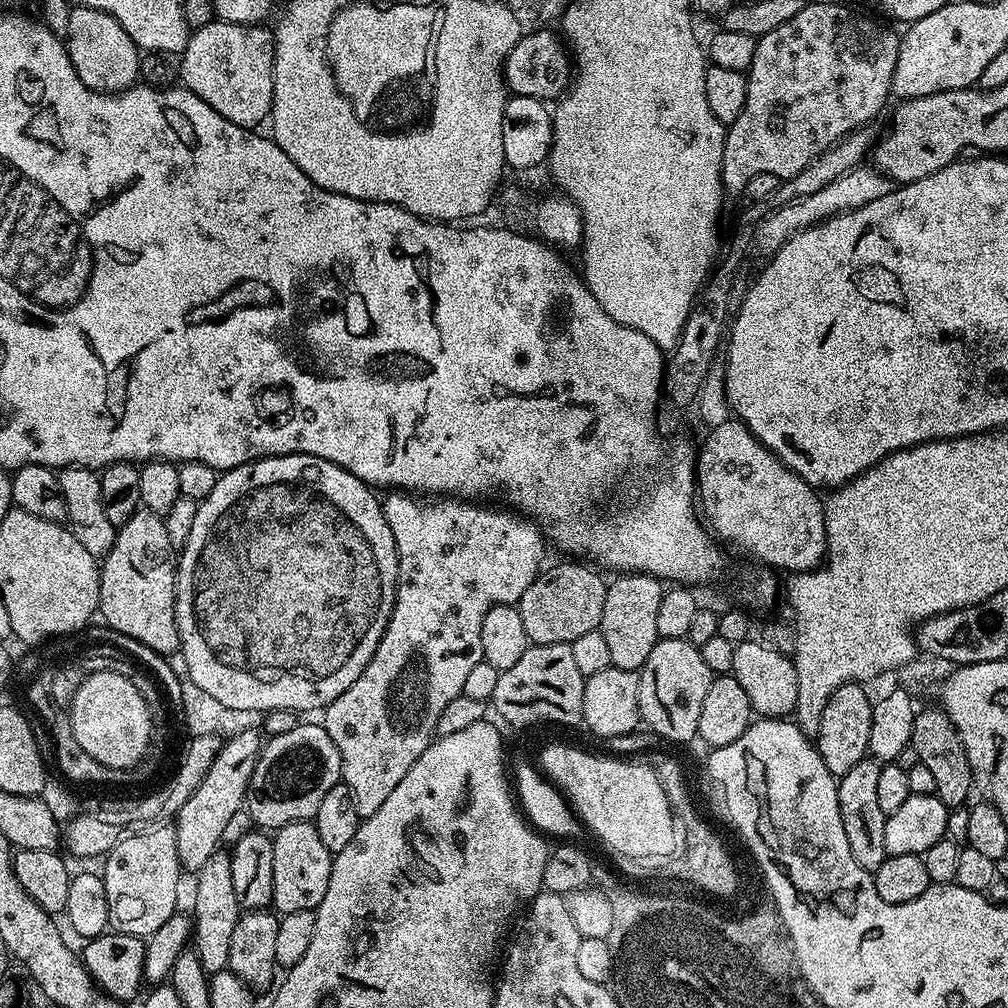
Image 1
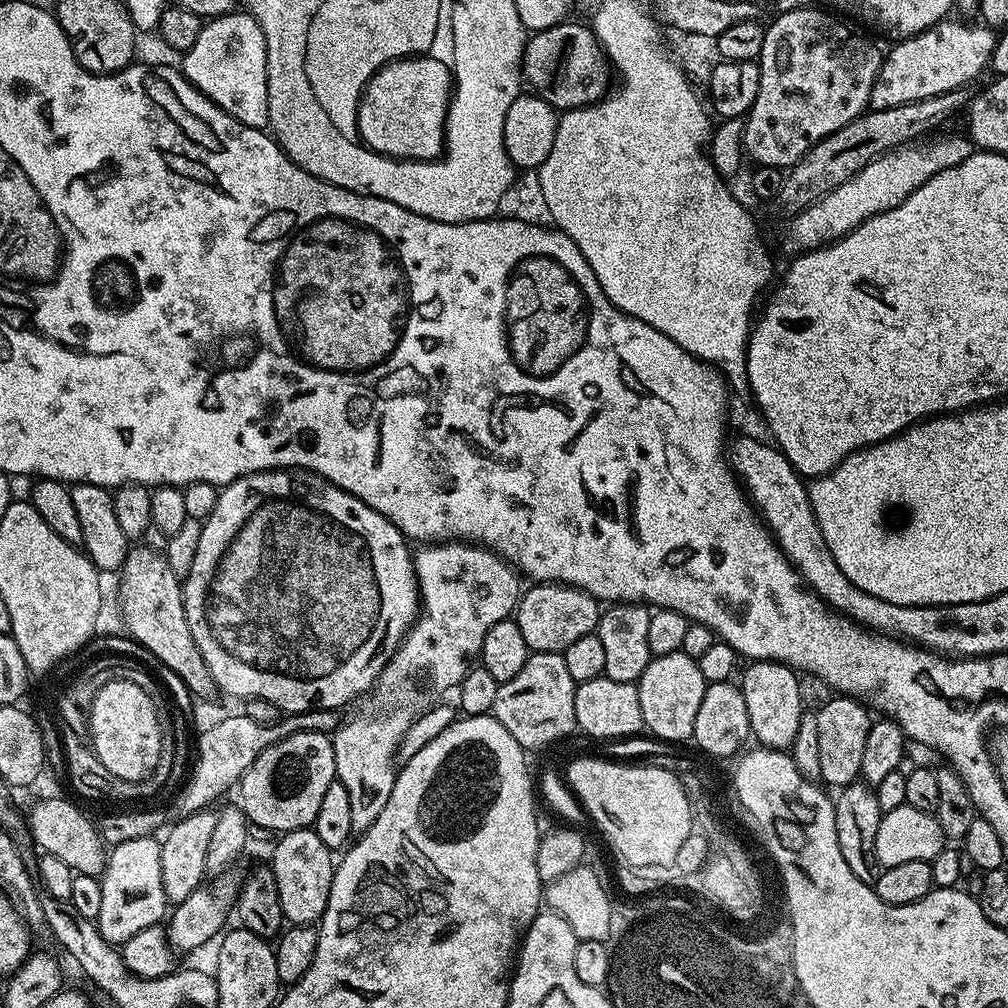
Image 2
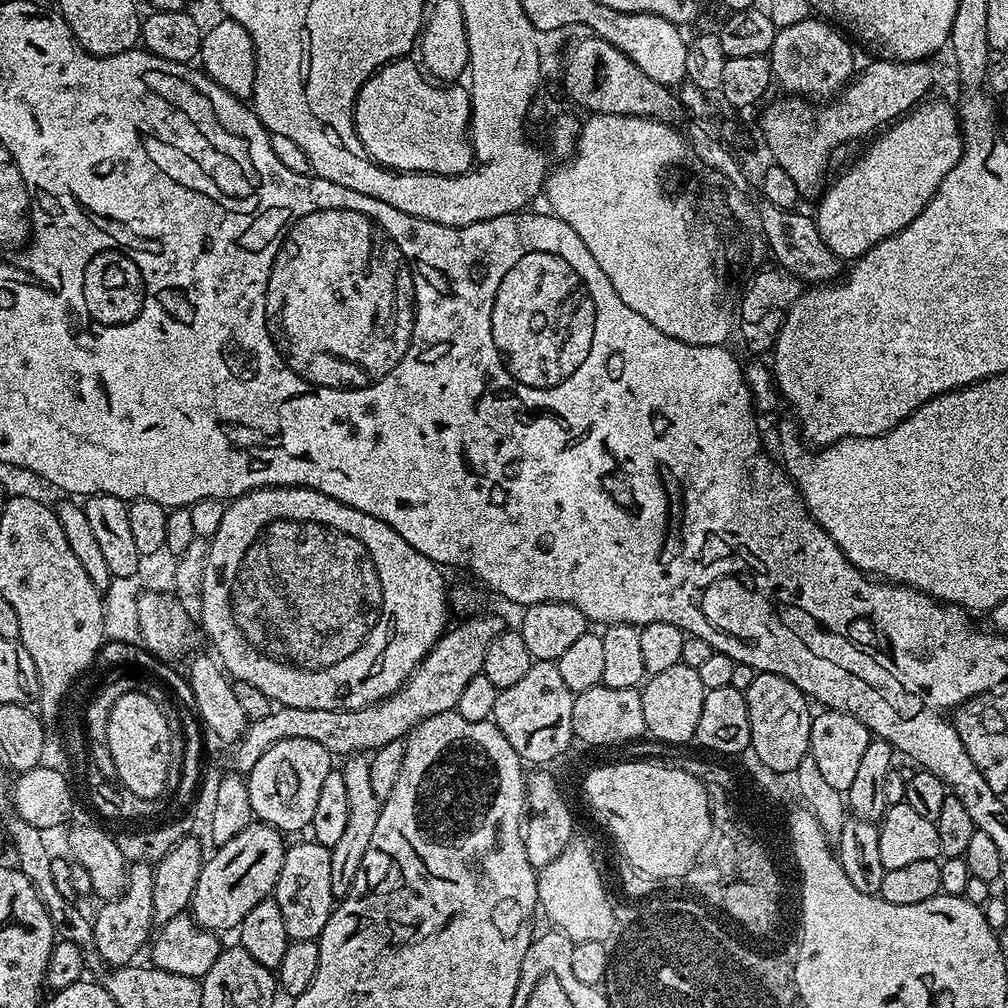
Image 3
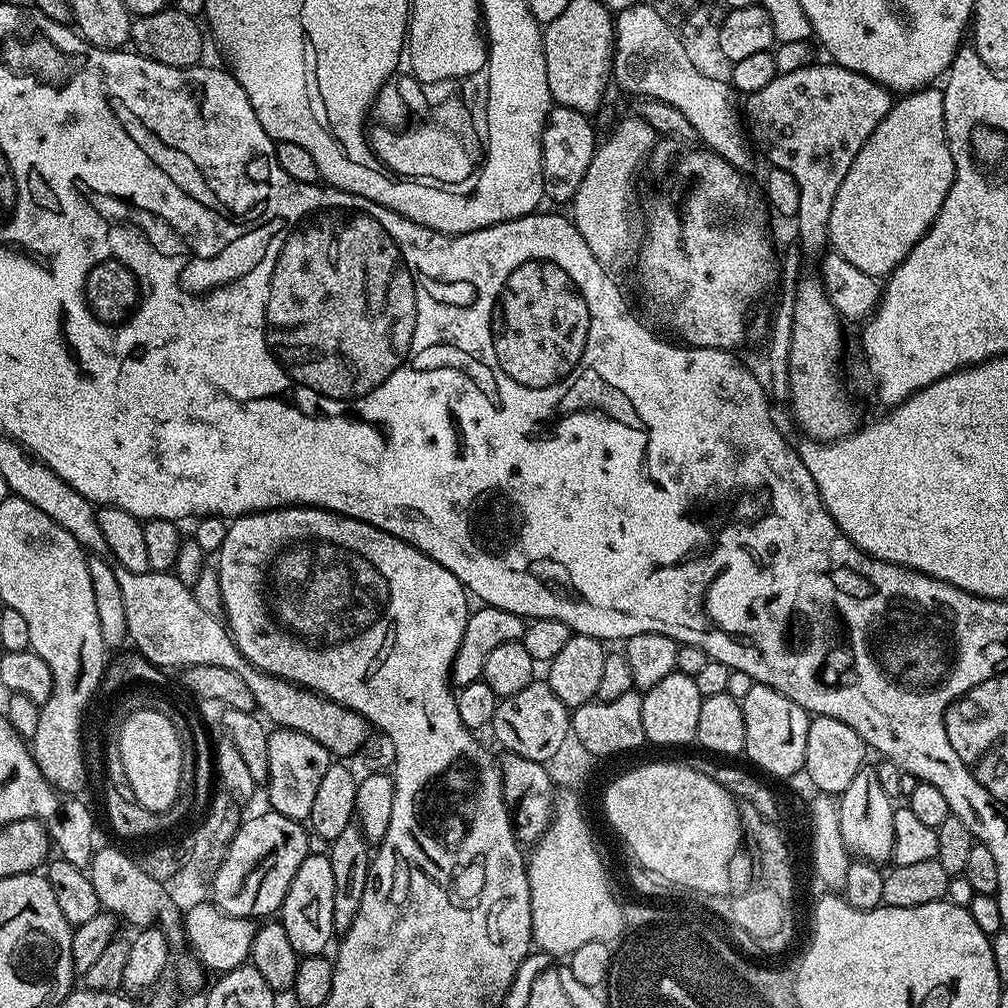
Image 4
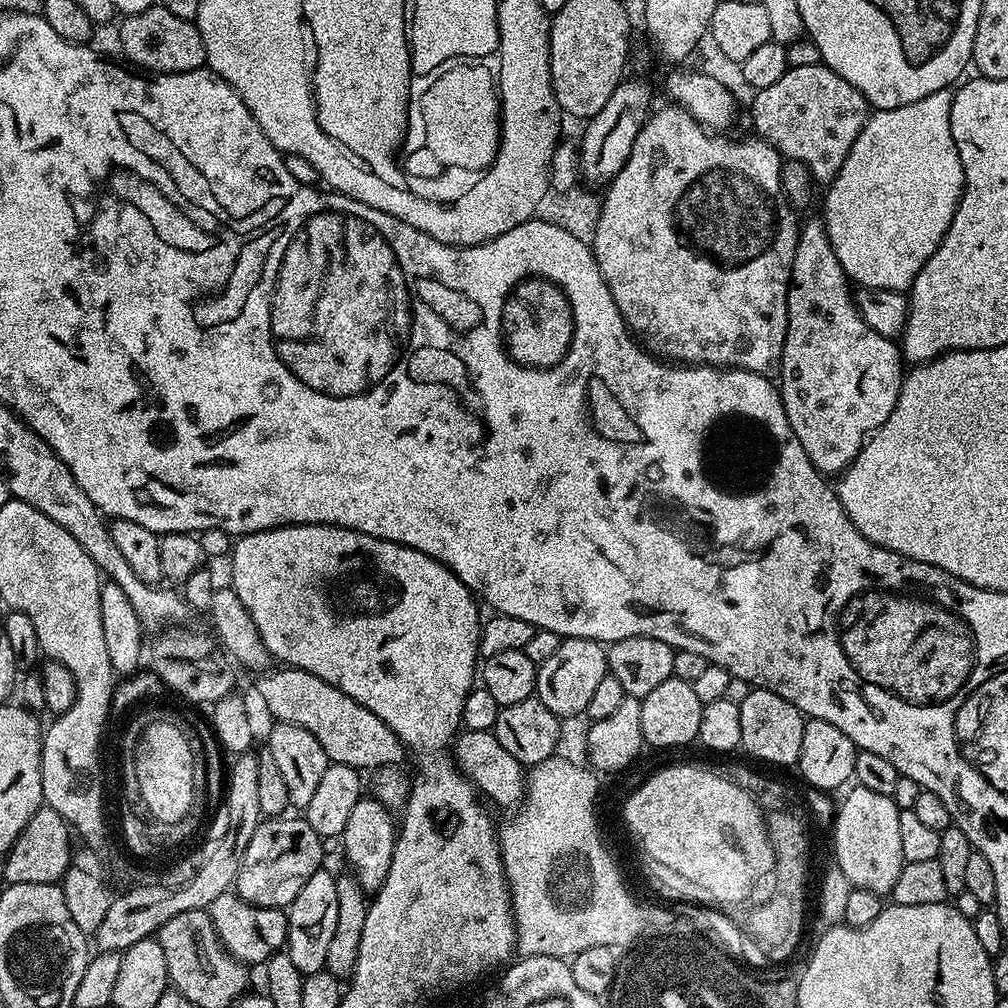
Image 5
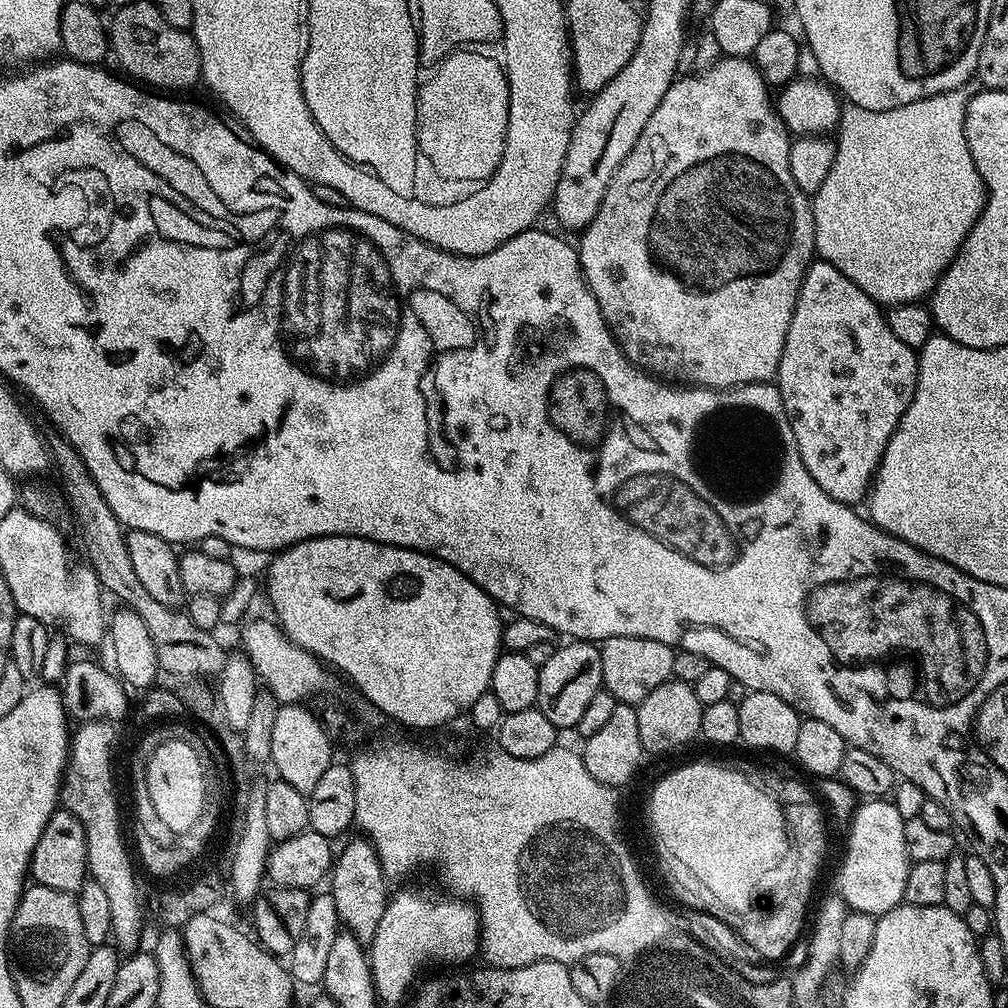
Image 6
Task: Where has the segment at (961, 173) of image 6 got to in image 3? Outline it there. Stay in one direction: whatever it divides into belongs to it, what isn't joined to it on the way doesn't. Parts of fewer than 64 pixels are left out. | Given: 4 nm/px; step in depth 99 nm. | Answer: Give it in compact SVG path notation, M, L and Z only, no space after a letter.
M931 100L917 104L908 115L885 127L871 141L868 153L819 197L820 205L814 211L818 234L841 261L858 259L878 242L910 226L942 178L959 162L964 142L957 109L944 100Z

